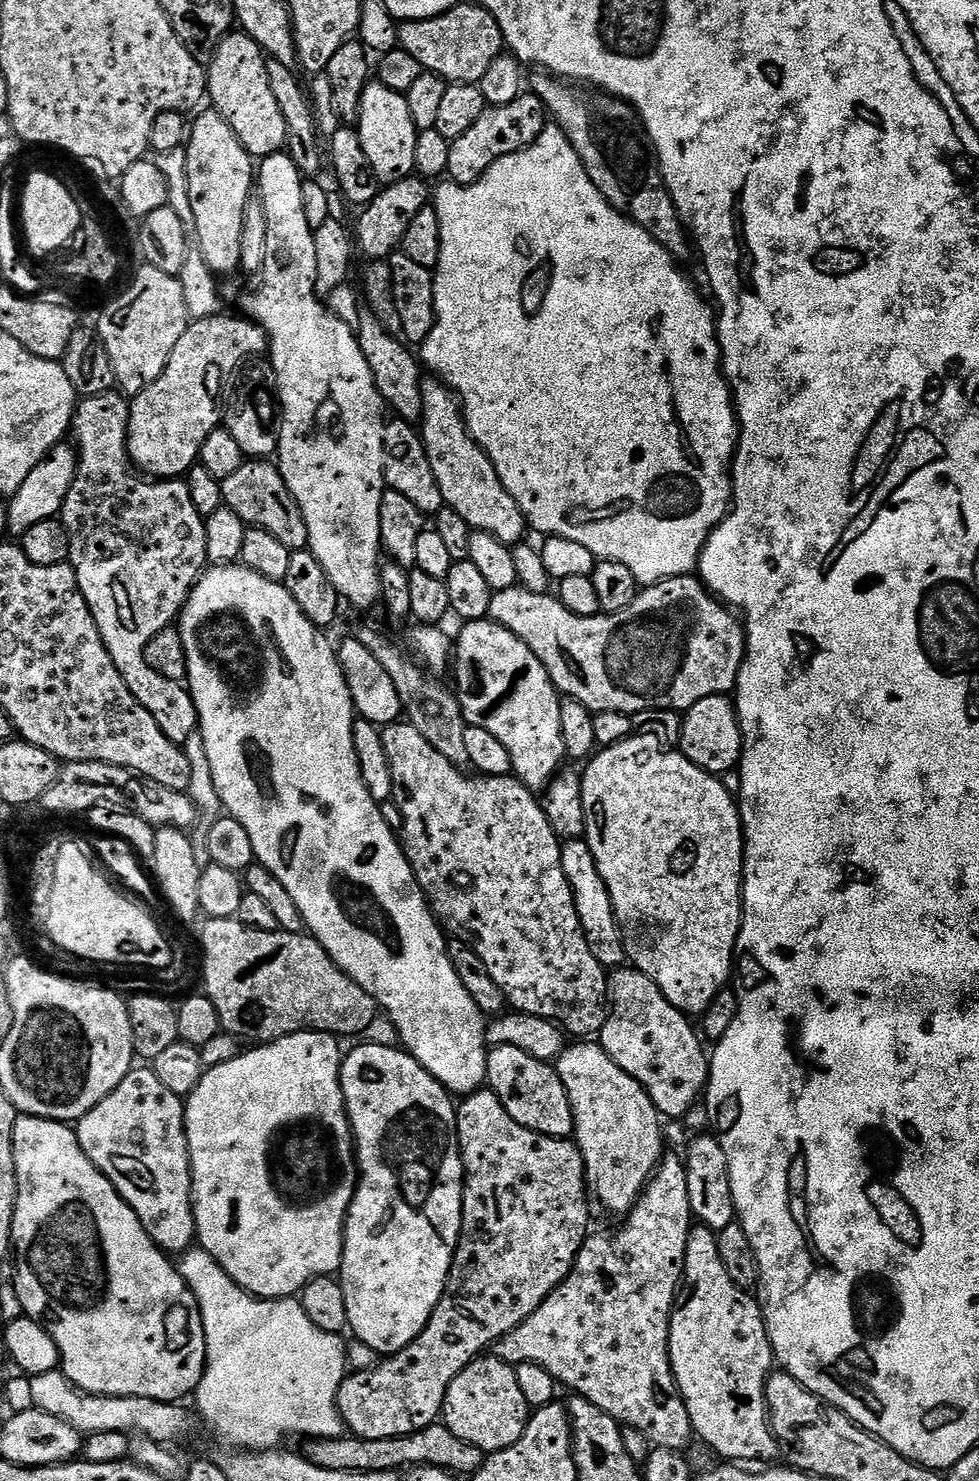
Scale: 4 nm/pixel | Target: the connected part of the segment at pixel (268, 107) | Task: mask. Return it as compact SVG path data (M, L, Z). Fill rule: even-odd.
M236 30L224 37L212 53L212 62L207 65L207 99L212 100L211 107L227 122L230 130L242 142L248 155L253 158L272 158L275 152L285 147L286 122L278 110L278 102L270 90L268 77L269 61L264 52L254 42L251 35Z

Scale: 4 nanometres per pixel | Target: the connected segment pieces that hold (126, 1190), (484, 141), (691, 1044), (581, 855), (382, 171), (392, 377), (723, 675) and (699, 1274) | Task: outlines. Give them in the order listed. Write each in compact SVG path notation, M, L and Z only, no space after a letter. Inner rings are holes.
M151 1067L140 1068L128 1073L125 1080L109 1094L101 1104L95 1106L86 1113L78 1122L75 1134L80 1140L80 1149L92 1160L92 1165L99 1168L109 1182L116 1187L116 1192L124 1201L134 1210L134 1214L142 1222L142 1226L147 1230L153 1242L156 1243L165 1253L180 1254L189 1247L188 1244L193 1243L194 1233L196 1231L196 1222L192 1214L192 1165L188 1158L188 1133L184 1127L184 1110L185 1105L182 1103L181 1097L175 1096L170 1090L166 1090L166 1086L162 1086L162 1082L158 1082L155 1071Z
M521 94L505 105L486 107L461 137L449 143L447 179L463 185L478 182L498 158L506 158L506 154L530 147L543 134L545 127L546 109L535 94Z
M620 966L606 980L606 1015L598 1028L598 1043L611 1060L632 1080L636 1080L652 1099L661 1117L684 1116L696 1099L701 1099L708 1082L709 1057L701 1037L688 1025L689 1017L665 998L662 990L646 974L631 966Z
M569 839L560 849L560 861L564 876L572 887L572 900L576 904L576 913L580 919L580 929L584 931L584 941L599 964L620 966L625 963L624 943L620 941L620 927L616 921L616 912L612 908L612 899L602 874L594 862L592 852L583 839Z
M370 82L362 94L358 131L368 169L381 185L396 184L416 172L414 146L418 129L410 118L408 97L405 93L390 90L385 84L379 82Z
M364 310L359 313L354 324L354 335L360 341L360 349L364 355L369 374L373 378L377 397L383 403L385 400L400 415L397 417L401 421L415 421L422 412L420 407L420 385L422 383L420 372L422 373L422 368L417 357L413 353L412 357L407 352L409 349L397 337L392 336L383 328L378 322L378 318L372 315L371 311Z
M695 575L675 576L669 580L662 580L658 584L641 587L636 596L623 610L611 613L597 613L595 616L578 616L566 610L559 599L551 593L528 591L521 586L513 586L502 592L495 592L488 607L487 617L497 624L503 625L518 637L528 649L544 664L556 690L569 699L579 702L589 713L597 712L622 713L636 715L639 712L653 710L687 710L694 706L694 702L702 702L702 698L728 694L737 687L740 669L746 655L746 632L728 612L729 609L717 597L713 596Z
M703 1226L689 1231L684 1275L668 1322L668 1361L672 1363L672 1377L676 1380L692 1431L697 1437L701 1436L728 1462L768 1460L778 1452L778 1441L772 1434L768 1419L768 1405L764 1402L764 1385L774 1368L772 1344L768 1341L768 1328L759 1303L753 1297L751 1300L749 1293L739 1288L730 1274L726 1274L716 1238L717 1233Z

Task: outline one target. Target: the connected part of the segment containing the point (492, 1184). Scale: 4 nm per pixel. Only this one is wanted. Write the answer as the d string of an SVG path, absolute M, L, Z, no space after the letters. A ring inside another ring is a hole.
M491 1090L471 1093L463 1097L459 1103L454 1112L454 1136L458 1141L460 1159L464 1162L466 1187L464 1189L463 1231L461 1231L460 1238L456 1242L456 1253L452 1255L452 1269L448 1275L442 1298L436 1309L433 1310L428 1324L418 1334L418 1338L414 1338L414 1342L407 1344L401 1352L393 1352L387 1358L381 1359L371 1371L353 1371L351 1374L345 1375L344 1381L340 1384L340 1389L336 1395L336 1408L340 1412L340 1419L344 1421L345 1429L353 1437L361 1440L393 1440L395 1436L412 1436L415 1432L420 1432L424 1428L429 1428L431 1424L437 1423L444 1411L444 1395L450 1386L450 1382L454 1382L457 1374L471 1360L487 1353L497 1340L502 1339L508 1332L514 1331L523 1320L530 1318L530 1314L534 1314L534 1310L538 1310L538 1306L542 1306L544 1299L567 1276L572 1274L576 1255L579 1254L580 1247L586 1239L586 1231L584 1232L584 1223L588 1220L588 1204L584 1201L586 1177L584 1175L584 1160L581 1158L580 1148L577 1147L575 1141L565 1137L542 1135L540 1132L534 1132L529 1128L520 1126L518 1122L514 1122L510 1118L510 1114L506 1114L502 1102Z

